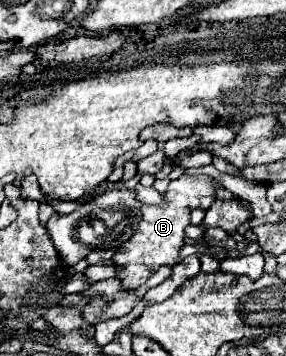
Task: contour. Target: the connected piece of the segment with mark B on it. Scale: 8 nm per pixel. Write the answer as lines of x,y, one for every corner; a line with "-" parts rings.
181,176
169,184
169,190
163,194
165,204
161,206
141,206
141,220
133,232
133,236
117,246
115,256
105,260
103,264
113,264
115,278
123,284
125,290
133,290
147,282
151,274
155,274
161,266
175,266
179,258
179,250
185,244
185,228
191,224
191,210
201,208
209,210
209,206
217,200
217,190
223,188
219,180
209,176

